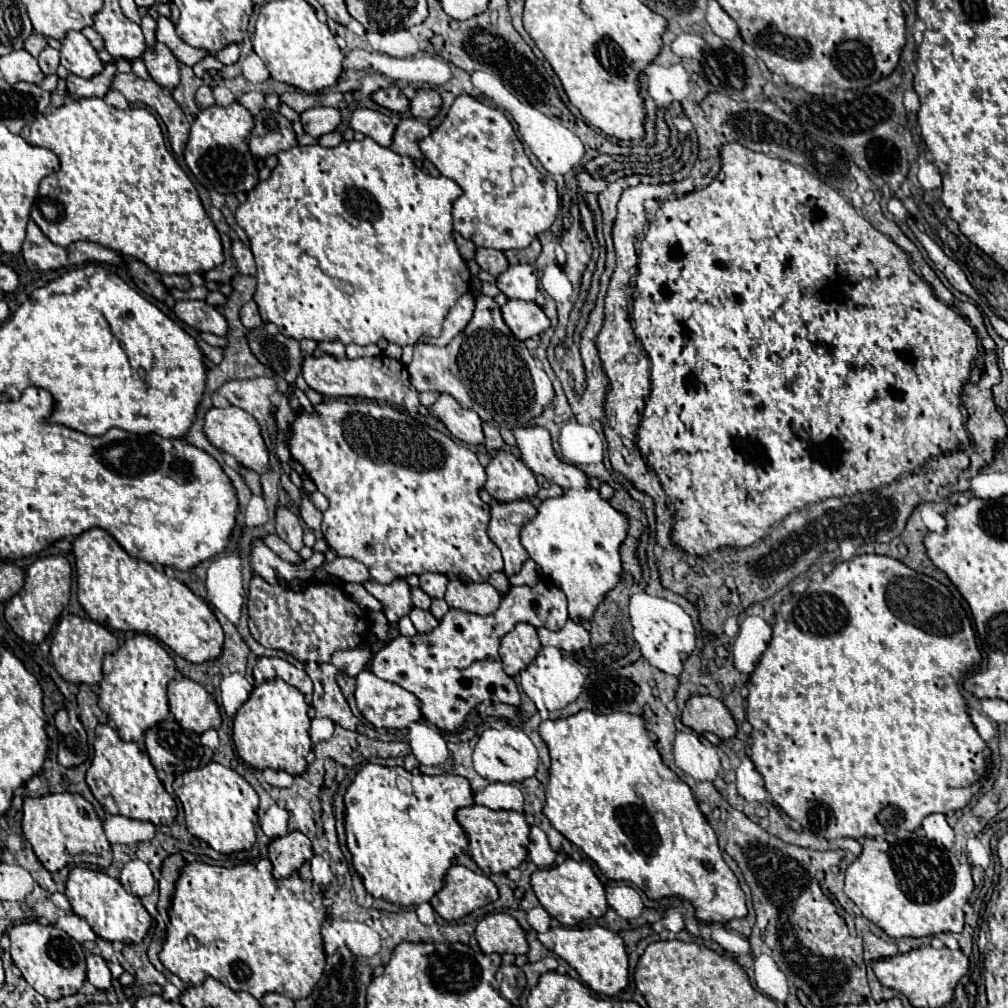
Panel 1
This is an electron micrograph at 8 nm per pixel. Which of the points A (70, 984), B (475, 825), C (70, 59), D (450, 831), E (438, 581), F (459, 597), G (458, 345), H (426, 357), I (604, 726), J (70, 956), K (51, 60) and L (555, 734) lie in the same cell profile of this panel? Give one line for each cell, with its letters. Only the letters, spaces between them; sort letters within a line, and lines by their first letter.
A J
B
C
D
E
F
G H
I L
K

